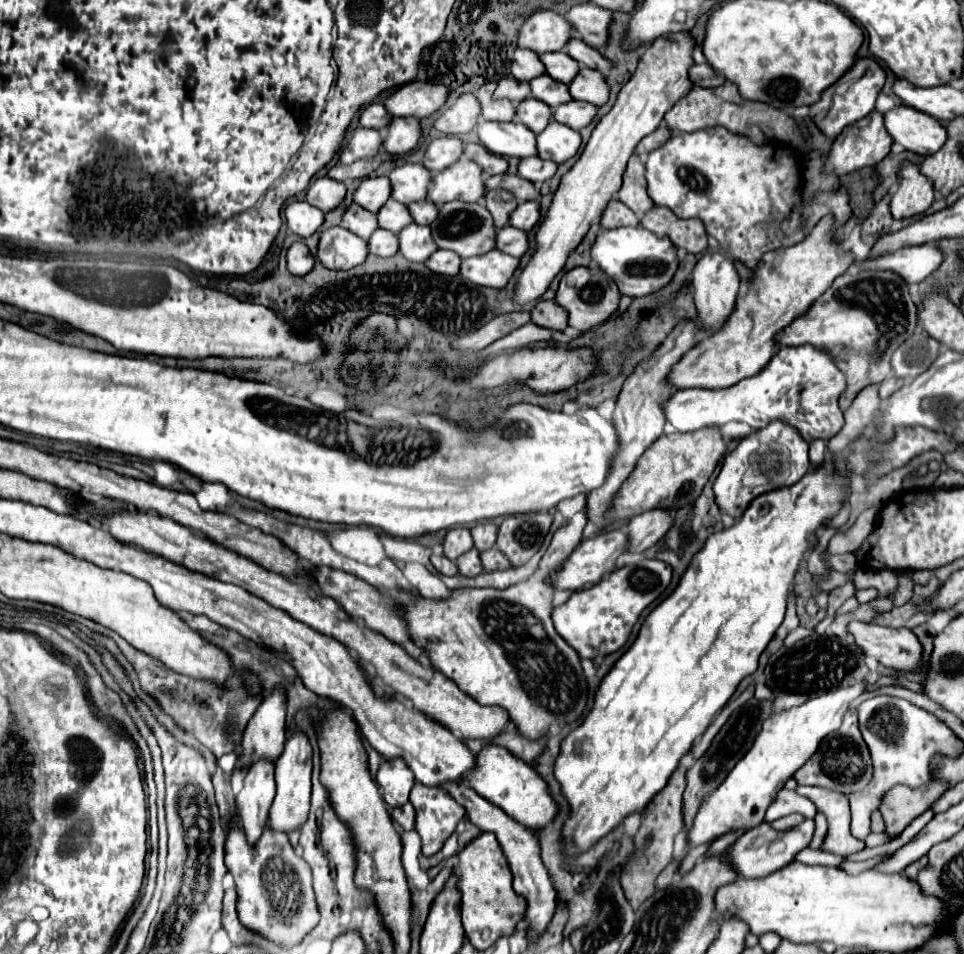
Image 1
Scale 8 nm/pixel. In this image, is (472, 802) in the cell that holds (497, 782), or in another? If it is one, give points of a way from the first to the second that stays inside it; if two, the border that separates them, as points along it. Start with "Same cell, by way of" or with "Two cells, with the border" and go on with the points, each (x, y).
Two cells, with the border (462, 780), (473, 788), (477, 794), (486, 798), (495, 806), (499, 806), (515, 822), (522, 824), (525, 828), (537, 834)

